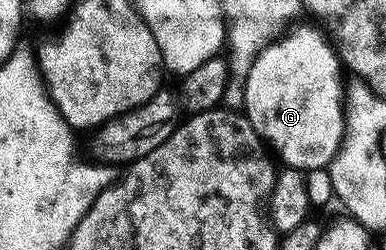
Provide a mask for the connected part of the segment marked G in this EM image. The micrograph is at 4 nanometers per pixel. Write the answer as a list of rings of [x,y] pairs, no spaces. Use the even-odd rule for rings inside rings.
[[[300,24],[290,27],[255,58],[245,79],[243,111],[253,129],[267,142],[279,160],[281,155],[280,163],[284,167],[299,168],[309,174],[312,168],[328,169],[329,163],[341,149],[347,121],[347,88],[345,90],[341,85],[343,61],[330,37],[320,27],[317,29],[309,24]]]

